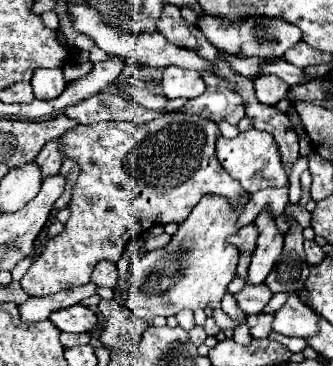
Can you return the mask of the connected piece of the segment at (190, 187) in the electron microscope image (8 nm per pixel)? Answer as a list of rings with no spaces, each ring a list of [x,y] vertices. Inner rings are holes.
[[[168,112],[152,122],[132,124],[132,122],[116,122],[108,120],[102,124],[76,126],[62,134],[62,150],[64,158],[74,158],[82,172],[72,192],[70,220],[66,222],[66,230],[48,240],[42,256],[30,266],[30,270],[20,280],[22,288],[30,292],[30,296],[46,296],[66,288],[82,286],[90,282],[90,274],[100,260],[118,260],[122,256],[124,244],[128,238],[140,238],[146,230],[158,224],[180,224],[192,208],[200,202],[200,198],[208,192],[228,196],[228,200],[236,200],[240,192],[240,184],[222,168],[216,158],[214,144],[220,136],[218,124],[212,120],[204,120],[202,116],[192,116],[184,112]]]

